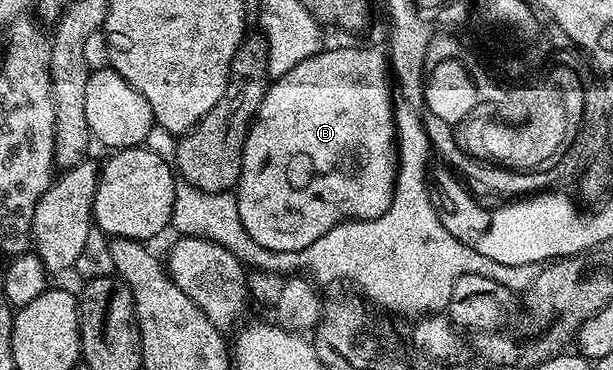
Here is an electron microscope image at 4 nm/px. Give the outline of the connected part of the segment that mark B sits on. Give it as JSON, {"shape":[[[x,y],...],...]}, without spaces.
{"shape":[[[337,47],[334,51],[323,49],[318,55],[307,57],[307,61],[299,61],[295,69],[291,69],[283,77],[273,79],[268,84],[263,101],[259,105],[253,124],[249,127],[249,135],[245,138],[245,148],[241,158],[241,176],[235,188],[239,217],[243,221],[243,229],[256,243],[272,251],[302,251],[340,223],[350,219],[374,219],[393,204],[393,193],[397,189],[397,125],[393,119],[395,108],[395,91],[389,88],[391,66],[384,50],[376,51],[373,47]]]}

